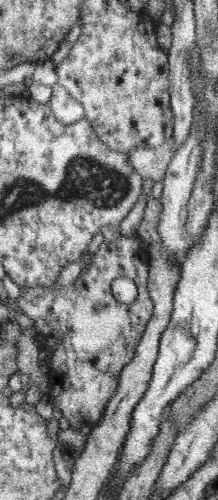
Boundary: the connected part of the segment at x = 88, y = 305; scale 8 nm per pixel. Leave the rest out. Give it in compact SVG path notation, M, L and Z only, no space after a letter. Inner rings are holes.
M137 235L130 238L118 236L115 242L102 243L91 259L88 270L69 286L57 287L56 290L29 289L17 298L20 310L34 322L37 332L35 341L41 345L45 354L50 354L51 362L46 373L49 383L48 397L53 406L68 420L71 428L84 435L90 434L100 422L106 404L110 402L110 398L118 388L120 372L134 358L138 340L142 339L142 332L153 315L153 302L148 292L148 248L146 241ZM121 276L133 280L138 290L138 297L129 305L120 303L112 294L112 282Z

